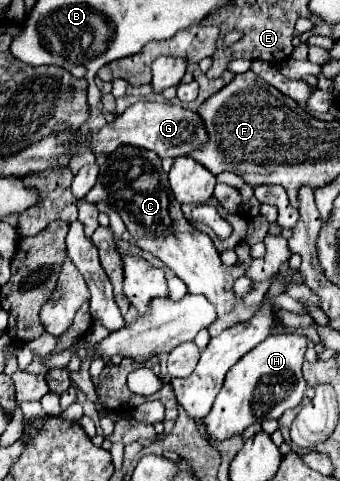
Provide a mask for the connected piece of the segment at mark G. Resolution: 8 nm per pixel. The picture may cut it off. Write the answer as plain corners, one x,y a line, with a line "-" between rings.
137,102
129,106
115,122
105,124
101,130
91,132
87,136
91,144
91,152
97,156
99,164
107,160
119,146
135,146
143,150
153,150
161,158
177,158
189,154
193,148
207,142
207,132
203,128
203,120
199,120
197,112
185,110
175,104
159,104
159,102

